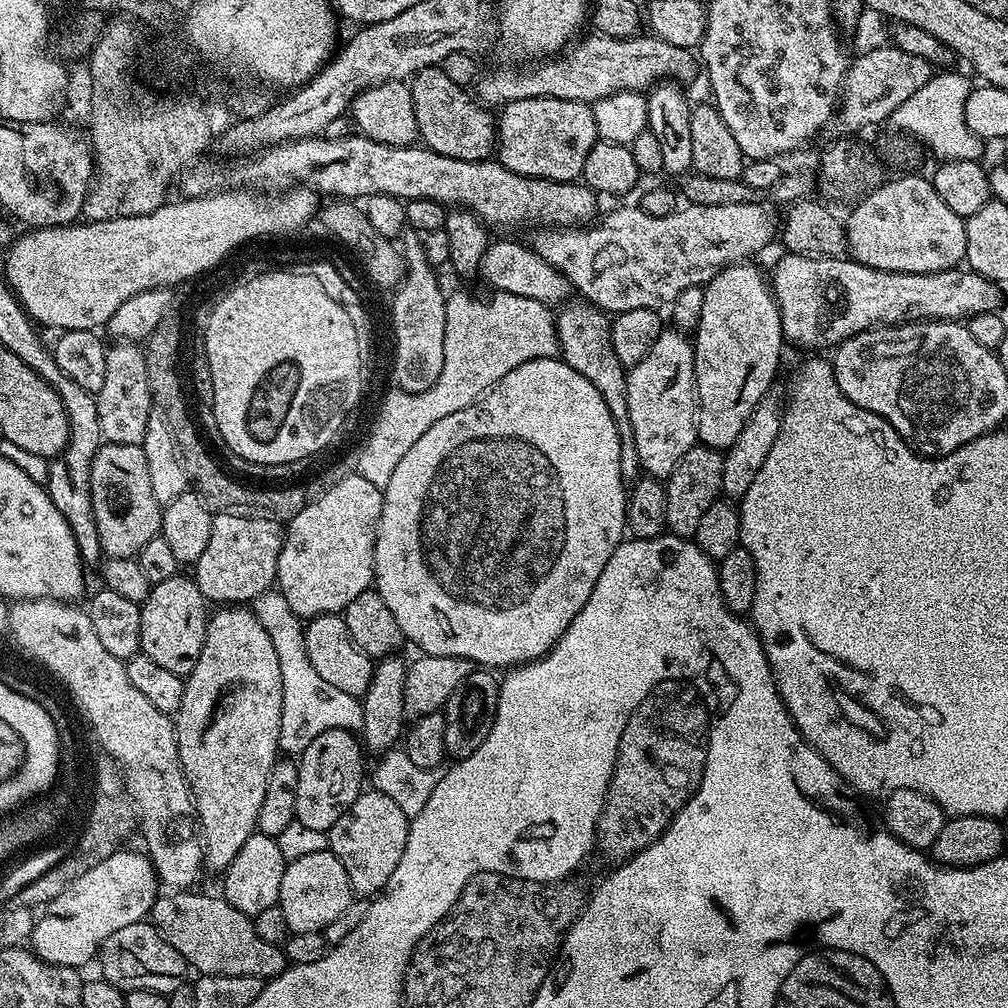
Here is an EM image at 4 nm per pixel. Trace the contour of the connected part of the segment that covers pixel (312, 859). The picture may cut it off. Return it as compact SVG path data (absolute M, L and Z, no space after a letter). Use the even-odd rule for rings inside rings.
M333 852L306 854L306 858L289 860L284 865L282 890L278 907L286 914L286 926L289 933L323 932L346 906L350 906L354 893L350 878L346 878L346 869Z

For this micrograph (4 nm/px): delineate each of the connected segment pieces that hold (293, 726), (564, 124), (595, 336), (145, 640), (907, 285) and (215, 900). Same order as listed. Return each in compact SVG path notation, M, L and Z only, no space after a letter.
M279 590L266 591L258 599L251 601L250 607L258 622L266 626L270 642L274 642L274 651L278 653L278 666L284 679L279 751L284 754L304 752L306 746L310 746L310 742L314 742L318 734L326 734L326 730L363 729L361 701L350 694L342 694L342 690L330 686L330 682L326 682L316 673L309 655L306 654L304 624L301 617L296 616L294 610L290 610L290 602L286 602L284 595Z
M522 98L507 101L499 109L496 121L495 159L506 170L519 176L533 176L535 180L567 180L576 182L584 175L586 154L597 142L596 123L592 105L562 98Z
M577 301L565 303L556 314L556 333L559 336L561 359L577 370L578 374L582 374L602 394L610 416L614 419L619 440L628 440L628 436L634 436L629 414L628 370L614 353L614 346L610 341L611 319L606 312L592 304Z
M177 574L174 578L166 578L166 582L153 584L150 594L140 605L140 652L153 662L159 662L165 670L186 678L194 666L198 666L210 608L202 590L198 590L195 579L191 575L184 575Z
M784 254L784 257L776 264L772 276L770 272L770 291L780 311L780 321L784 331L785 341L789 345L797 344L800 348L828 348L835 349L836 345L848 340L858 333L864 332L867 328L878 328L894 324L914 324L918 320L955 320L957 322L967 321L970 316L986 314L987 312L1000 312L1000 288L1001 285L994 280L982 278L978 273L969 270L964 266L946 268L942 272L887 272L860 264L857 260L845 258L844 256L797 256L795 254Z
M176 890L171 894L157 895L152 903L150 923L158 930L158 934L162 934L162 938L166 938L166 942L170 942L170 946L174 946L174 950L178 950L178 954L182 954L189 966L195 971L197 968L200 976L249 976L262 978L266 982L280 977L289 967L283 947L262 942L262 938L258 938L258 930L254 930L252 917L230 906L228 900L216 896L203 896L200 890Z

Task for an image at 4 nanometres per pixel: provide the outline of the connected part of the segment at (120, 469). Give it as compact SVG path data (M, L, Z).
M101 443L90 466L90 494L94 506L94 523L98 526L98 542L102 542L105 557L134 558L142 546L150 542L150 538L160 535L162 506L158 498L154 498L154 489L150 487L150 466L146 466L146 454L141 445Z

